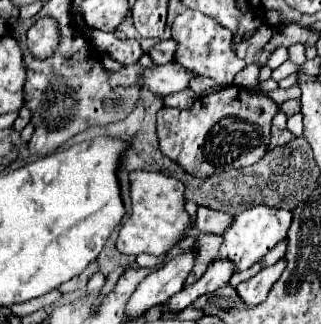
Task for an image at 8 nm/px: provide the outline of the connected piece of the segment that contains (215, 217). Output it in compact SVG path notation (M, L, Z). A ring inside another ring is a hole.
M205 205L197 207L197 217L195 217L195 229L201 233L225 233L229 225L233 223L233 217L215 209L209 209Z

